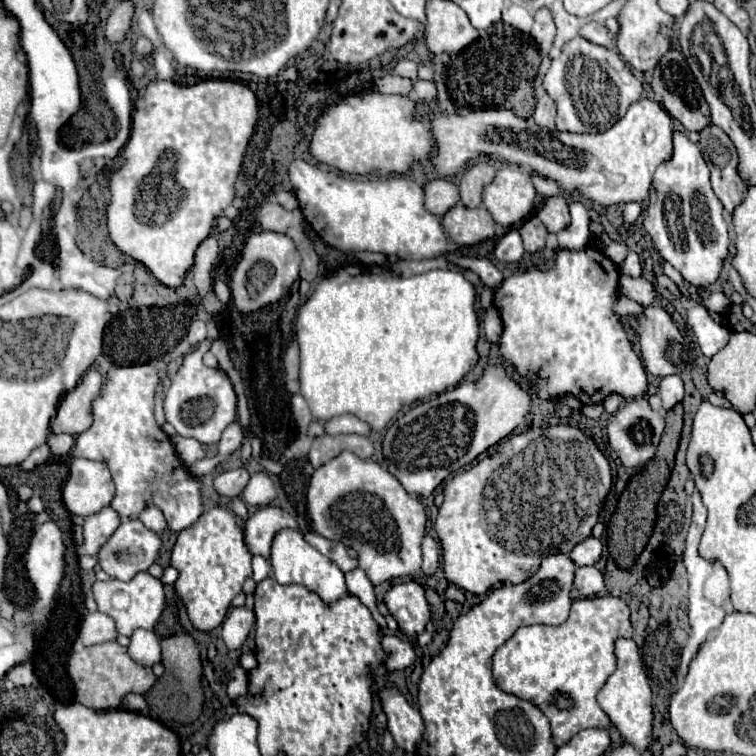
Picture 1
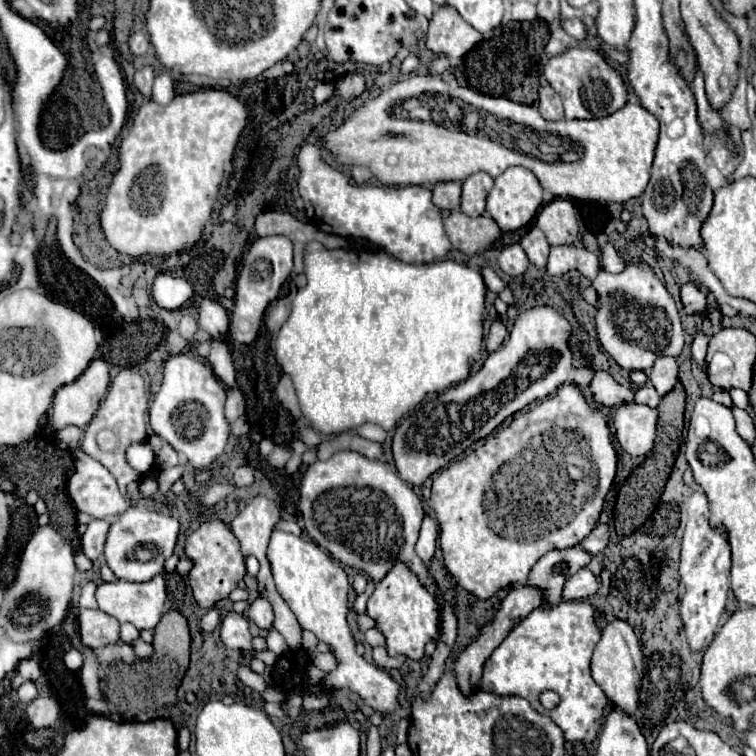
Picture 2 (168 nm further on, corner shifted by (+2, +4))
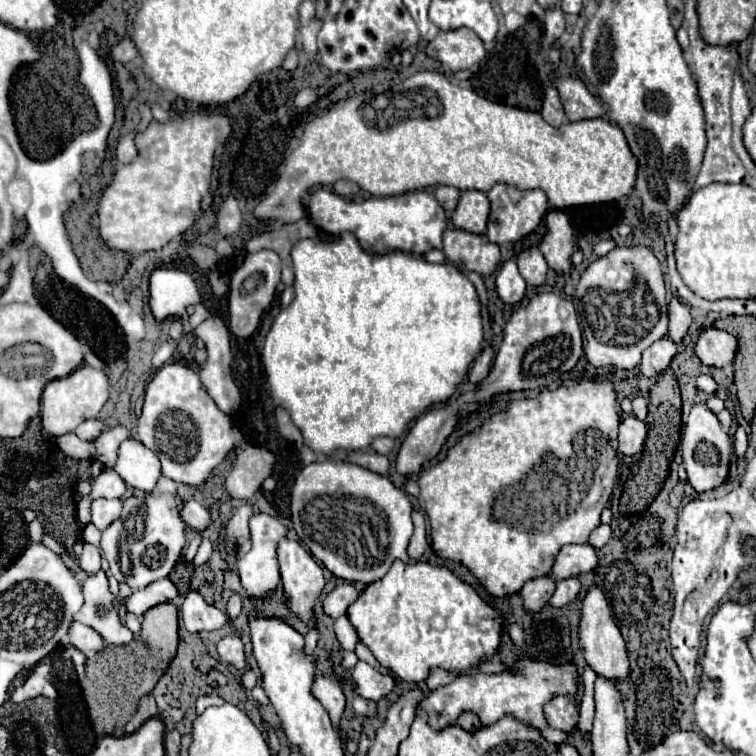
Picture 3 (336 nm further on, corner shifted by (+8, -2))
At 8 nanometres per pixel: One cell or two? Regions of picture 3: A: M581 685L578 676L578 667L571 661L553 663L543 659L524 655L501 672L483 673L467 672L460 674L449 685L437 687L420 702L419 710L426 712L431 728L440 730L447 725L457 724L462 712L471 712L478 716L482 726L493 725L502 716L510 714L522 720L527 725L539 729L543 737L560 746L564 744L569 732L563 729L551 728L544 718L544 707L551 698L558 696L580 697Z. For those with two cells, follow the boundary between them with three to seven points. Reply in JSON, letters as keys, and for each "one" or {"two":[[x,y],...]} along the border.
{"A":"one"}

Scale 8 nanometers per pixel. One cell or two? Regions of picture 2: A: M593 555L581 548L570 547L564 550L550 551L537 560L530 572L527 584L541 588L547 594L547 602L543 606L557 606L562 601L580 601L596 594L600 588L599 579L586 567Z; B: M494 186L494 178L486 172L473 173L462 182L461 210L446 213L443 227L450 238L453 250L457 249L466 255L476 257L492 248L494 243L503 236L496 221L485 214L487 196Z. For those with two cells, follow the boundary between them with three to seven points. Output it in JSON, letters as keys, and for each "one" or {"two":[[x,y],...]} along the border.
{"A":{"two":[[585,567],[580,568],[563,584],[560,591],[561,599]]},"B":{"two":[[460,210],[473,217],[484,214]]}}

